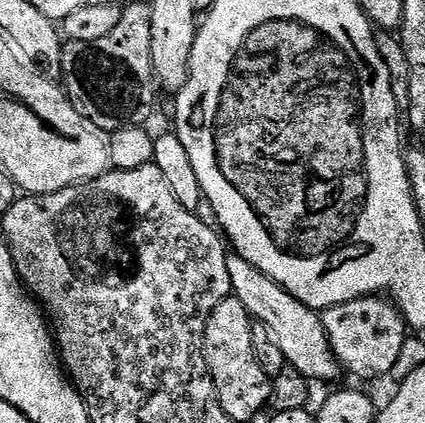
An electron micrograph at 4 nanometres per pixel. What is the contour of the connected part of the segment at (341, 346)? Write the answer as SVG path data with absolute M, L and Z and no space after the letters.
M383 295L361 296L345 304L325 307L322 319L330 346L347 375L349 372L360 380L376 380L386 375L404 352L404 313Z

